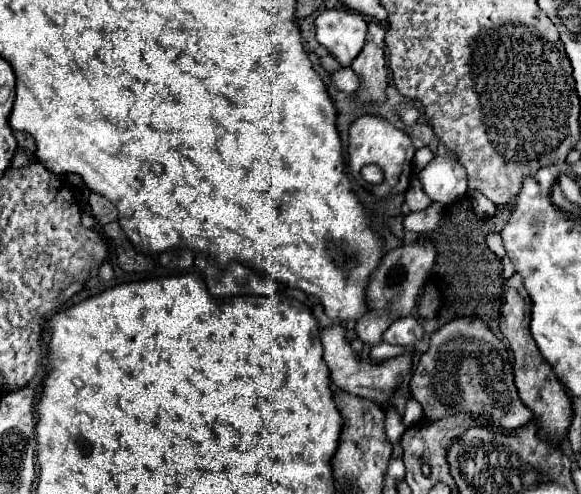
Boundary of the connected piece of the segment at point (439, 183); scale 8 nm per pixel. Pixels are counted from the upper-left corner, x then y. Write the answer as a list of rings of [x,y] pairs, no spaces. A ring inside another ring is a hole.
[[[437,155],[425,169],[419,171],[425,193],[441,193],[441,203],[451,205],[467,191],[467,175],[459,161],[451,155]]]

